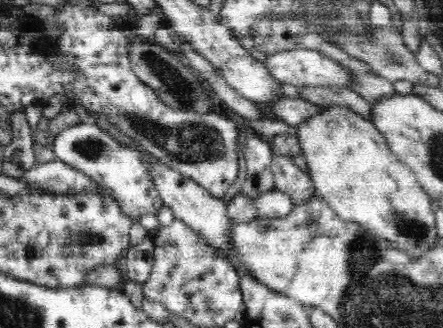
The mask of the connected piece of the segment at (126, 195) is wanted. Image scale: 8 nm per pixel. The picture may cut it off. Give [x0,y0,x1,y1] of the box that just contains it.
[51,122,164,221]

